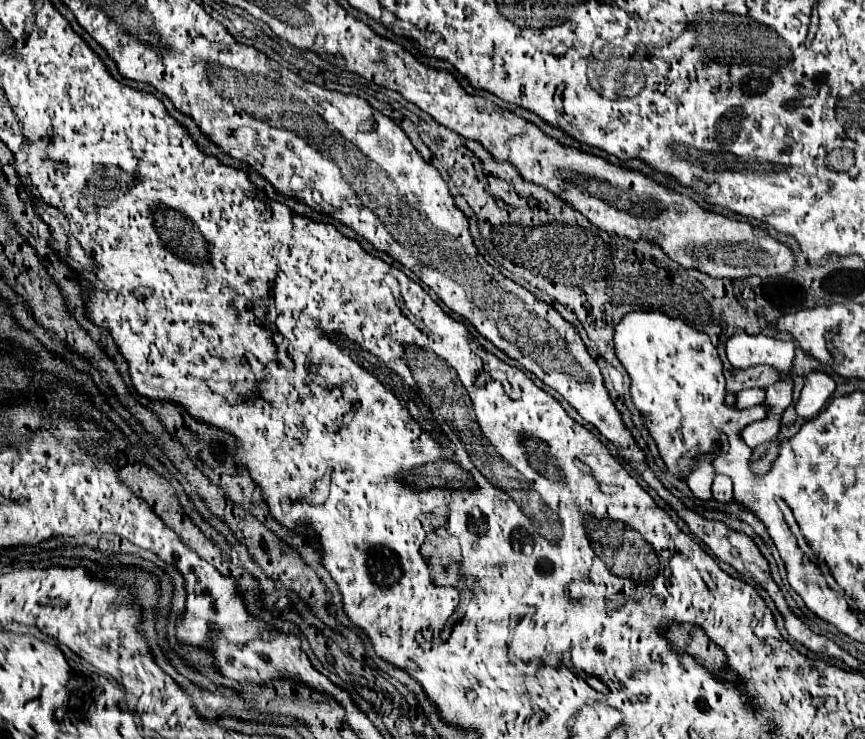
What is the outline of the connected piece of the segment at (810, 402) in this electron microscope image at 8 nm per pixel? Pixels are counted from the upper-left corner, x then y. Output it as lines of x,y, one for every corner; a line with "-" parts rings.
826,372
808,374
802,388
802,398
798,398
796,402
796,414
806,420
814,418
824,408
828,398
834,394
834,388
836,384
832,376
828,376

